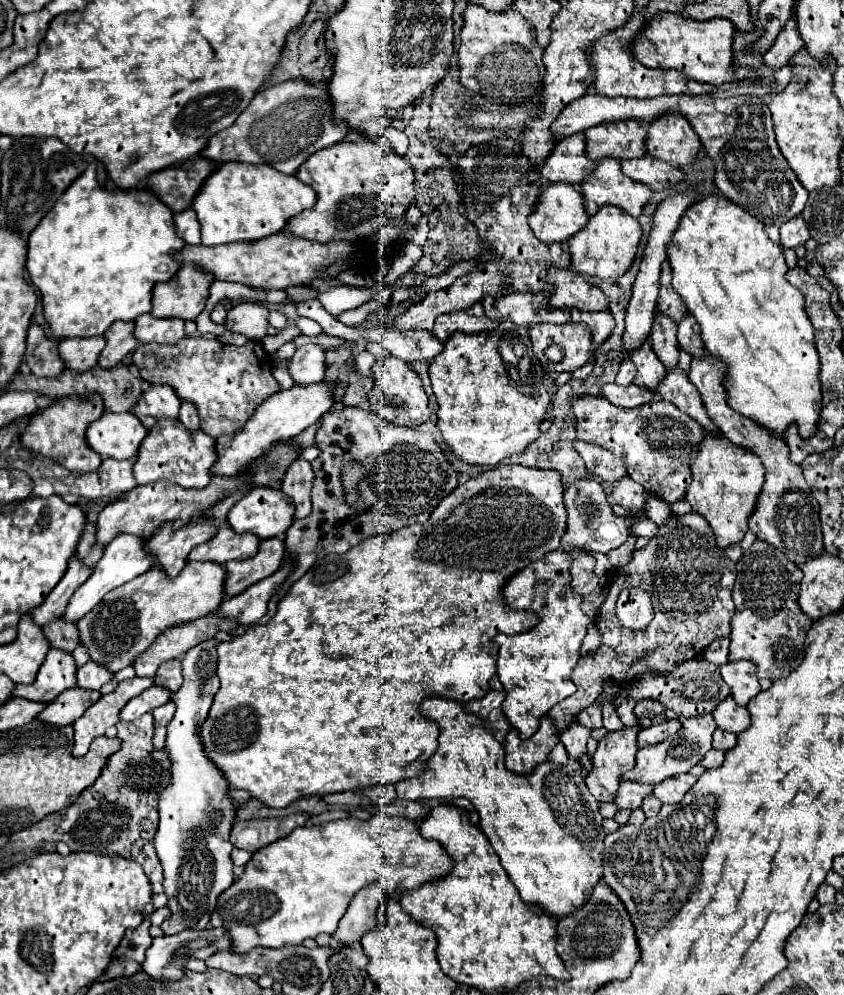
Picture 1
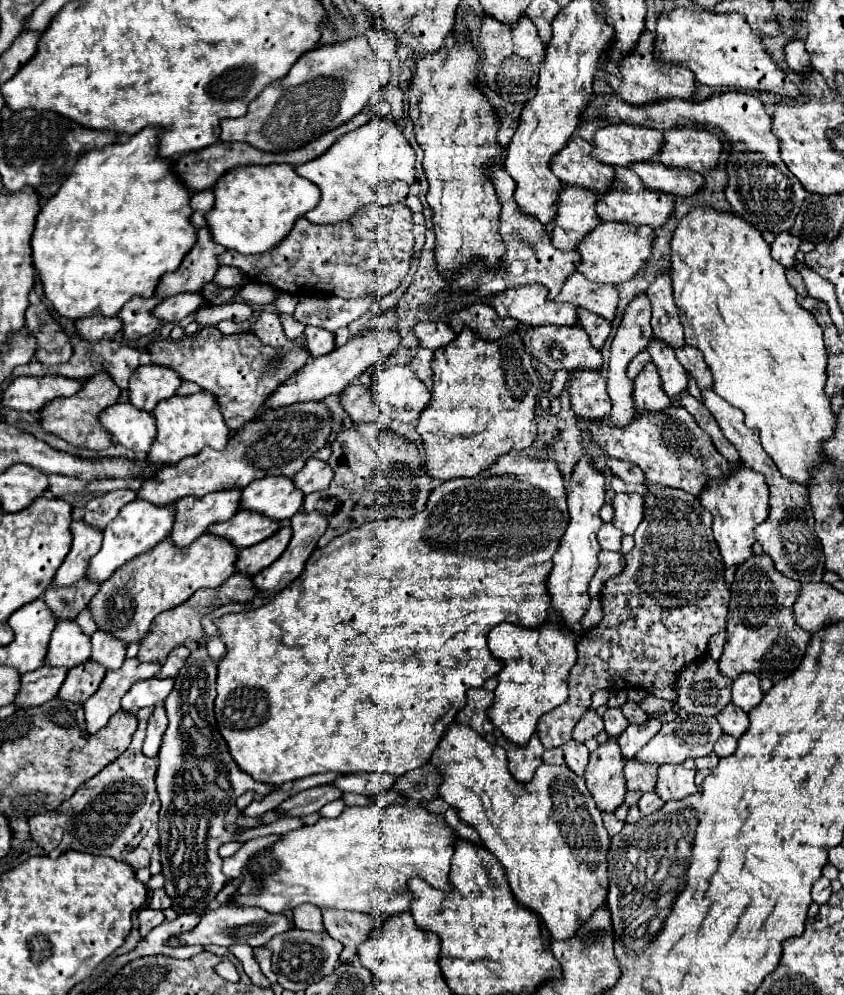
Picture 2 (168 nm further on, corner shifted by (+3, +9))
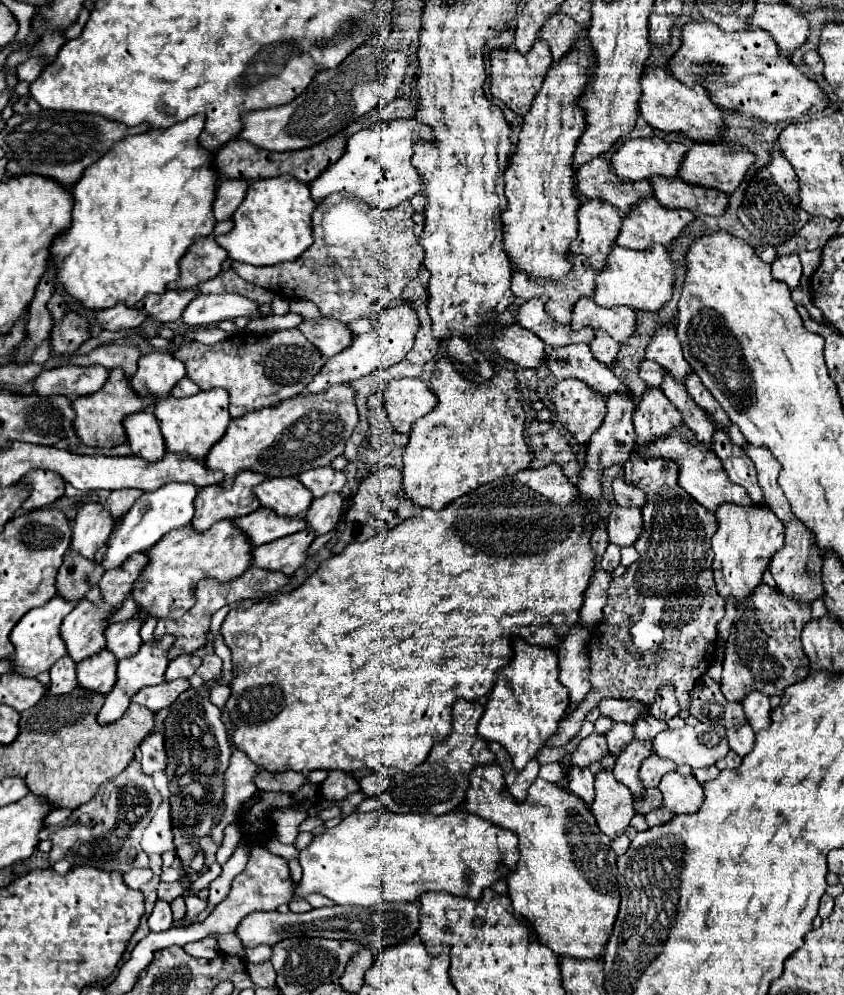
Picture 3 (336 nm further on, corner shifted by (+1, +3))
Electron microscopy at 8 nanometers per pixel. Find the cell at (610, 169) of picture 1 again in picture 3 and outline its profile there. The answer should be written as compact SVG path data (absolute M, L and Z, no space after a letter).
M644 196L624 216L616 244L632 250L642 250L650 244L670 248L672 240L692 218L694 216L690 210L662 208L654 196Z

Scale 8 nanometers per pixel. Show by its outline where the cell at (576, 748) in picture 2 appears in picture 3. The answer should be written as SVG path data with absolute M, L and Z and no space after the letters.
M570 766L566 770L568 778L568 790L574 792L578 798L586 800L586 804L592 804L594 800L594 774L588 768Z

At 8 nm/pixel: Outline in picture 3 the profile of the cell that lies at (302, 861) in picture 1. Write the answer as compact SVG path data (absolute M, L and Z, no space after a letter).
M388 810L354 812L338 826L318 834L304 850L300 850L302 880L296 886L296 898L322 894L338 906L364 908L378 902L416 902L426 892L448 892L452 896L478 900L484 888L490 888L500 880L500 874L496 872L498 862L514 866L518 856L518 838L514 832L498 828L476 814L466 814L464 810L452 810L440 816L398 814Z

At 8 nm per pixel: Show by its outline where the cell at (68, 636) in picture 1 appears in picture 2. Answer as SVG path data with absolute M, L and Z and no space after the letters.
M82 578L80 582L76 582L76 586L68 586L64 590L56 590L56 586L50 586L44 594L44 602L58 618L76 618L96 592L98 586L92 586L88 578Z

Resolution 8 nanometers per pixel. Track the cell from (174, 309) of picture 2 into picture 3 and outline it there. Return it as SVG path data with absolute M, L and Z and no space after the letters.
M198 292L196 298L184 308L182 322L186 326L198 328L198 326L212 326L222 320L232 320L238 316L260 318L258 304L252 304L252 300L238 294L212 296Z

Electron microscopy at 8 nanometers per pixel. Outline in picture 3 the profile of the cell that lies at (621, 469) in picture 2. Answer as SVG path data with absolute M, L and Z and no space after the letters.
M618 476L612 482L612 490L614 490L614 500L622 506L642 506L646 502L646 496L640 488L628 484L624 480L624 476Z

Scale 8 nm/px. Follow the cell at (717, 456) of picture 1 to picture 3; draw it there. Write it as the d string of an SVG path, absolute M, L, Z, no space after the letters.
M720 504L716 510L718 530L712 538L714 552L714 582L722 598L734 598L736 604L744 602L750 592L760 584L762 572L766 570L770 556L784 542L784 526L774 512L762 504Z

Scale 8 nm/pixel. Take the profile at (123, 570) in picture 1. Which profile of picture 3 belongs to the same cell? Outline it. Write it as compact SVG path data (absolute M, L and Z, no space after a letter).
M168 484L166 488L160 488L158 492L142 494L132 508L120 518L120 524L114 526L114 530L108 536L106 542L106 552L102 558L102 568L112 570L122 566L132 554L136 552L146 552L150 550L164 534L170 530L188 526L192 516L194 516L194 496L196 496L196 486L194 484Z

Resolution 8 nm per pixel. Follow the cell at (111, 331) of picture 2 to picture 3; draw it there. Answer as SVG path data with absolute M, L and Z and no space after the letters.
M116 304L114 308L108 308L106 312L96 314L98 326L102 330L110 330L110 332L138 328L144 320L146 320L146 314L142 314L140 310L134 310L134 308L122 308L122 304Z

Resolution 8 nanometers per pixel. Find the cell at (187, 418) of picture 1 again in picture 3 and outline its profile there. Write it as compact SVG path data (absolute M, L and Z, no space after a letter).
M182 378L176 386L174 386L174 398L186 398L186 396L194 396L198 394L200 388L190 380L190 378Z

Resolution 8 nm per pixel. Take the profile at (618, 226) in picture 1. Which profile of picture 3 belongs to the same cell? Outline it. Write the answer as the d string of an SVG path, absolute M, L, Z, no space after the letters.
M652 244L646 250L630 250L622 246L612 246L606 266L596 276L594 300L600 306L630 306L640 310L658 310L672 296L674 264L670 262L668 250L662 244Z

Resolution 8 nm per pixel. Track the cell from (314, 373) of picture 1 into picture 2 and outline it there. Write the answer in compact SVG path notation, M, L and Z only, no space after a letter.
M306 326L304 336L306 336L306 348L312 358L330 354L336 348L334 334L328 330L320 330L318 326Z

